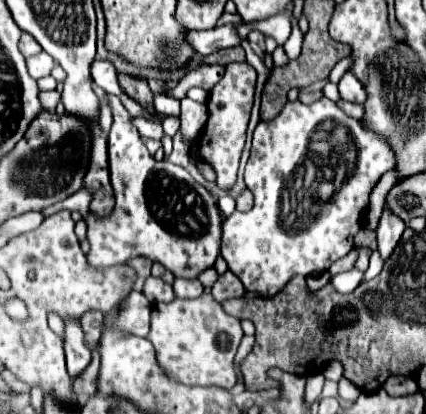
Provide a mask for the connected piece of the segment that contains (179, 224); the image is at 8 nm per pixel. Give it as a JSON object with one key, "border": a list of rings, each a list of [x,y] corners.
{"border":[[[108,95],[108,103],[114,117],[108,137],[108,157],[116,205],[110,215],[94,221],[94,229],[90,229],[90,215],[86,219],[90,241],[88,265],[112,267],[132,257],[148,257],[162,263],[176,277],[196,279],[204,269],[214,265],[220,253],[222,225],[216,203],[184,167],[156,161],[148,153],[138,129],[132,125],[132,115],[116,95]]]}

